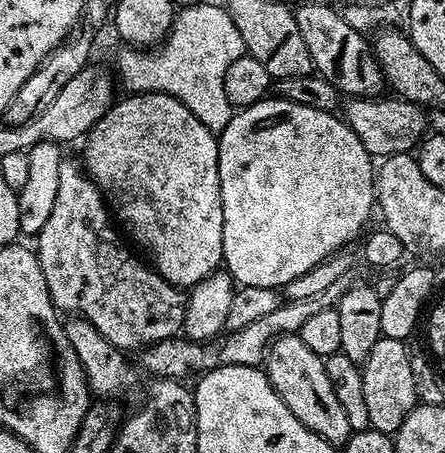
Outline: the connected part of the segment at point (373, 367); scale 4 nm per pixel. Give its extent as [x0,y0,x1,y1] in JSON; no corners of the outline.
[361,337,418,436]

